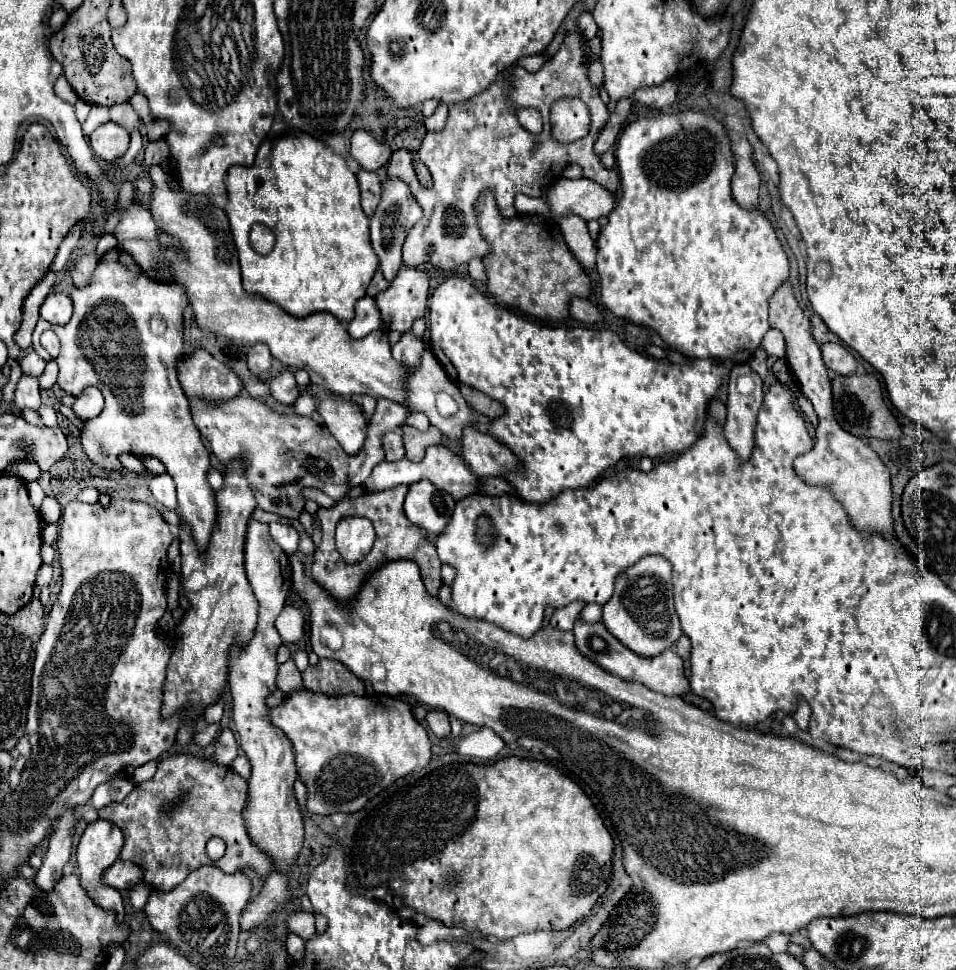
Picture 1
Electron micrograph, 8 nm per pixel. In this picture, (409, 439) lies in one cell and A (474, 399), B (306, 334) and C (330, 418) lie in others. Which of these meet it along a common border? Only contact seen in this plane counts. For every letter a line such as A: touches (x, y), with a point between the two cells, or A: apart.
A: apart
B: touches (438, 429)
C: apart

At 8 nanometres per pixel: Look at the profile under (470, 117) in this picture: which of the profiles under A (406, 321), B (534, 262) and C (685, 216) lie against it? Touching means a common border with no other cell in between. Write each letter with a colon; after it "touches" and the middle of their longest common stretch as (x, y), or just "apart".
A: touches (411, 266)
B: touches (498, 211)
C: touches (619, 178)

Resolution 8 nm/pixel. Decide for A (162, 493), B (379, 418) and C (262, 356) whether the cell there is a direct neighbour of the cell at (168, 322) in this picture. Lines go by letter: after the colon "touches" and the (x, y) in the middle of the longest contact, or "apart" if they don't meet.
A: touches (175, 488)
B: touches (194, 422)
C: apart

